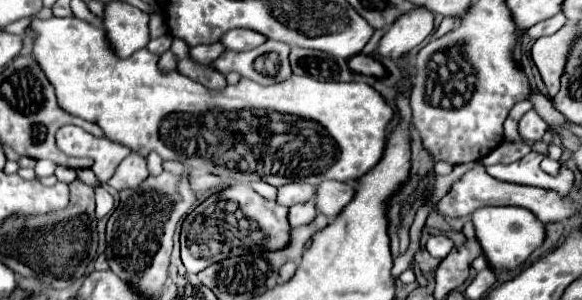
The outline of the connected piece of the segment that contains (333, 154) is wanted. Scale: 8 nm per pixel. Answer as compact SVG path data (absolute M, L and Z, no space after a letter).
M77 17L33 19L29 27L35 31L33 59L55 87L59 107L69 115L97 123L107 139L127 145L143 157L155 149L163 159L187 161L189 167L215 173L223 179L241 183L265 181L275 187L291 181L311 185L319 185L325 179L357 181L383 157L387 127L395 111L367 83L327 83L293 75L285 83L269 87L241 79L237 85L227 85L225 91L205 91L205 87L181 73L163 75L157 67L159 55L147 49L133 53L125 61L119 59L109 47L105 31Z

